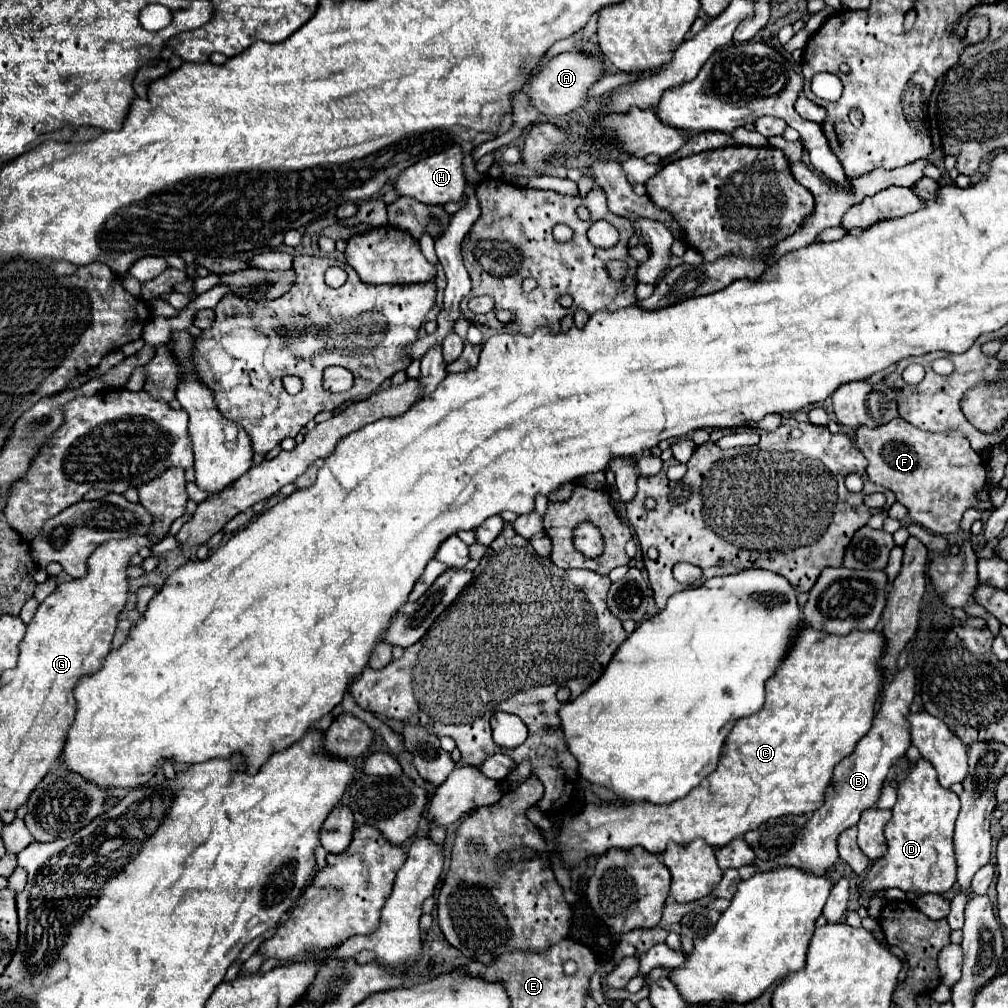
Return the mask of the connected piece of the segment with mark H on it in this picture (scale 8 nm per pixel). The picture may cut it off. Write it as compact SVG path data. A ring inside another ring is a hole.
M456 144L444 152L432 154L424 158L422 162L416 162L400 172L400 176L394 182L394 190L400 196L416 198L424 204L446 204L446 202L458 202L464 194L466 178L462 172L462 148Z

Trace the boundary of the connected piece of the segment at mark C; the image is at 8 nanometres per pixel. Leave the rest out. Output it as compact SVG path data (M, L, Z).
M800 626L798 632L794 634L790 646L788 646L788 654L782 658L780 666L776 668L776 672L766 680L766 704L760 712L752 714L752 716L746 716L746 718L740 718L736 722L736 726L732 728L732 732L728 734L726 738L726 744L722 748L722 756L720 756L720 762L718 762L718 770L714 770L712 774L706 776L706 780L702 780L686 798L682 800L676 800L672 804L650 804L650 802L640 802L640 804L614 804L614 806L586 806L576 818L570 818L564 822L562 826L562 832L558 836L558 852L562 854L564 858L564 864L576 864L580 858L584 856L590 856L590 854L604 854L608 848L632 848L632 846L642 846L646 848L648 852L664 852L668 842L676 842L676 844L688 844L692 842L694 838L704 838L710 846L724 846L728 844L730 840L750 832L750 830L756 830L760 824L764 824L766 820L770 818L780 818L780 816L786 816L786 814L810 814L814 810L818 810L822 804L824 804L824 798L826 798L826 788L830 786L832 782L832 772L834 772L834 766L852 754L856 742L870 730L870 718L874 718L874 704L876 700L880 698L882 694L882 684L884 684L884 670L882 670L882 658L886 654L886 638L882 632L876 632L876 630L868 630L868 632L862 632L862 630L852 630L850 634L846 636L836 636L836 634L828 634L824 631L814 630L810 626Z

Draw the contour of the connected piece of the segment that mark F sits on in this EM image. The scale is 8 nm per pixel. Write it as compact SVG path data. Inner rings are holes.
M896 418L888 424L856 430L856 446L866 456L866 474L874 484L880 484L896 494L914 522L922 524L934 534L958 532L966 508L976 506L974 494L986 482L986 466L982 458L970 448L960 432L924 432L910 422Z

